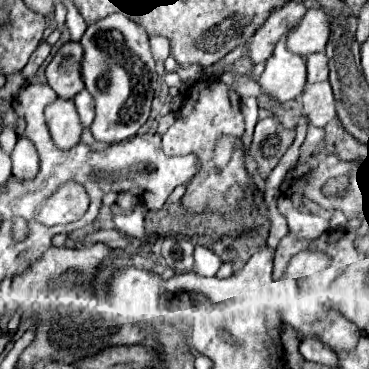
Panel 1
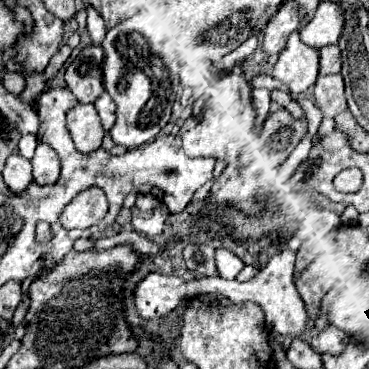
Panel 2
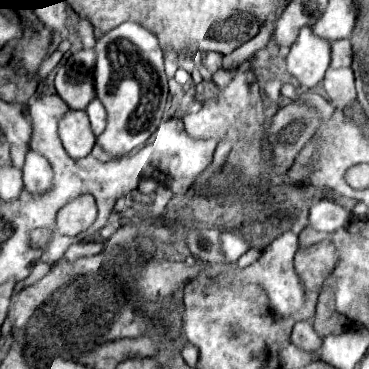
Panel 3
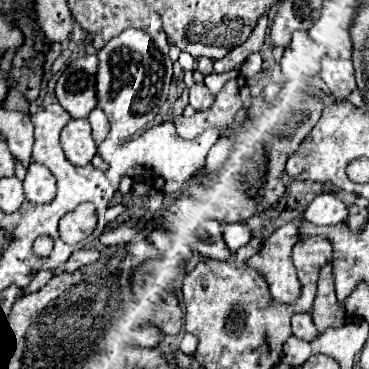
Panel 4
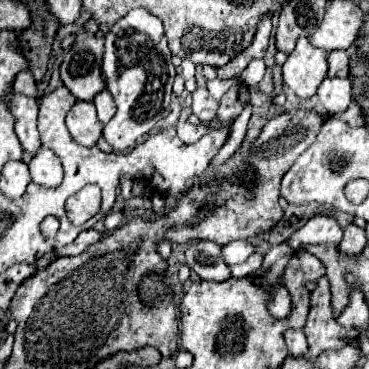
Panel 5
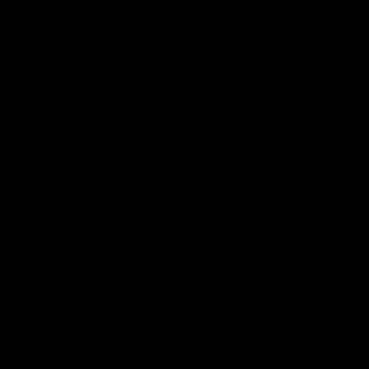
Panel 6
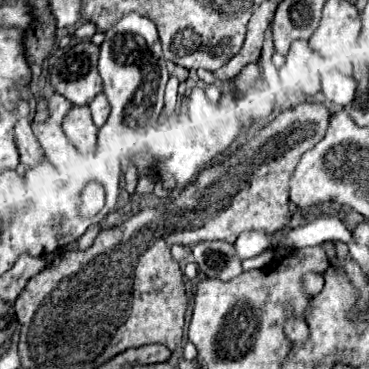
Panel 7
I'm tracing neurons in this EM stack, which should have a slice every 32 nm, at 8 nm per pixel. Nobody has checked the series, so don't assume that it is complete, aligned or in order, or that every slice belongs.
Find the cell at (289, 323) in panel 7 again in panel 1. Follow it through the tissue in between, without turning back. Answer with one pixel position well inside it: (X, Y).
(311, 350)

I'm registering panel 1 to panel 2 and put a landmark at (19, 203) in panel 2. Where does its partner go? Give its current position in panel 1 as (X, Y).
(0, 200)

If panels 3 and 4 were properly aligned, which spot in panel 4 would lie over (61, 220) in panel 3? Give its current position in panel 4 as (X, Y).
(62, 228)

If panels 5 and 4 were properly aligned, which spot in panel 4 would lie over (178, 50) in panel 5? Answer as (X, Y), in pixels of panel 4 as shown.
(176, 43)

